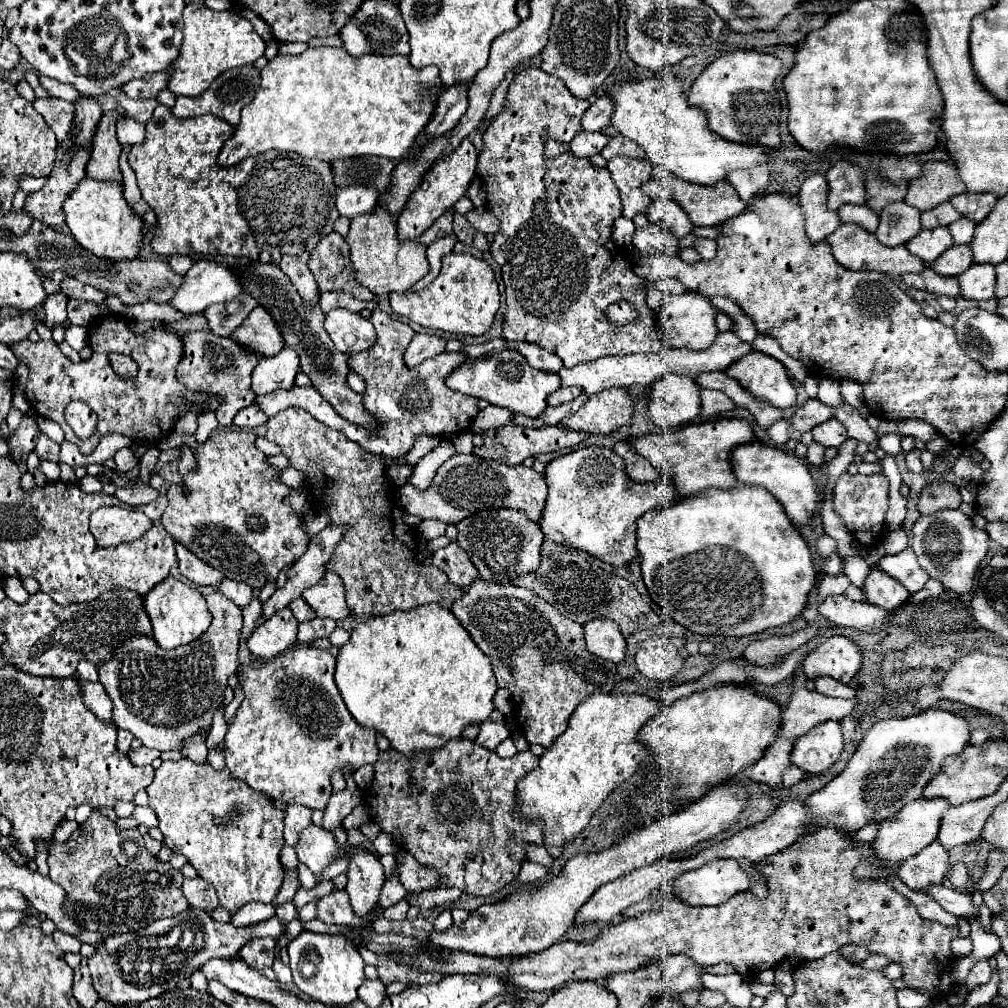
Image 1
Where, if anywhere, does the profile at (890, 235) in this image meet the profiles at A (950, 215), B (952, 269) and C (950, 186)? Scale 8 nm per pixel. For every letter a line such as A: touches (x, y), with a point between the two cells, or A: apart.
A: touches (920, 221)
B: apart
C: touches (912, 206)

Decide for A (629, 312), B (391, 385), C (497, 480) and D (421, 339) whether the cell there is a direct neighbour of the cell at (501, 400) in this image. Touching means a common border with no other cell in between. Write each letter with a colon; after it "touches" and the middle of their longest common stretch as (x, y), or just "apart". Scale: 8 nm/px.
A: apart
B: touches (457, 390)
C: apart
D: apart

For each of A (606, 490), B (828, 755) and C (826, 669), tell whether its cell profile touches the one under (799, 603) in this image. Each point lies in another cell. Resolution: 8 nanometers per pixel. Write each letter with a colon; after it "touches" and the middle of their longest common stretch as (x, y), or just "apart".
A: touches (642, 515)
B: apart
C: apart

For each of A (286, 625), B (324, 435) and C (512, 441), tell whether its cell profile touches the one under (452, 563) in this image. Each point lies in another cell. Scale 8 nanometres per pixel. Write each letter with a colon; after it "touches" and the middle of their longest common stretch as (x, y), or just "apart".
A: apart
B: touches (445, 573)
C: apart

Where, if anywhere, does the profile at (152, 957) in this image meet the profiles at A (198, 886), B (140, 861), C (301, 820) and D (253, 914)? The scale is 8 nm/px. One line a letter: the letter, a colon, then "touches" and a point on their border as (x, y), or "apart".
A: touches (197, 908)
B: touches (152, 922)
C: apart
D: touches (253, 924)

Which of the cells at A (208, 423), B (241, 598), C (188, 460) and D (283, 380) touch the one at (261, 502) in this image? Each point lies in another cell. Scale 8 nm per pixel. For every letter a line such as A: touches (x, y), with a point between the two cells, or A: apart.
A: touches (206, 439)
B: touches (241, 581)
C: touches (195, 467)
D: apart

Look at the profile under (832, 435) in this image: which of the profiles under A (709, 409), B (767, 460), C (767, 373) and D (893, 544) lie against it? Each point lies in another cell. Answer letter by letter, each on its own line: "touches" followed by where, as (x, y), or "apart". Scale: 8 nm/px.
A: apart
B: apart
C: apart
D: apart

